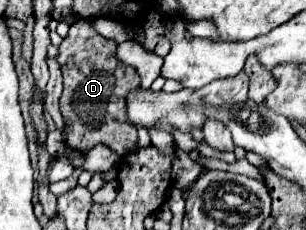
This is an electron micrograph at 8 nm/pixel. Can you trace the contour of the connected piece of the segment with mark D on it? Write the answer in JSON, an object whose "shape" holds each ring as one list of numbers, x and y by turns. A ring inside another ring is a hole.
{"shape":[[87,20,71,24,69,34,59,44,57,62,63,70,61,114,65,118,65,142,89,152,95,144,107,144,117,154,129,154,137,146,137,130,127,126,125,96,133,86,139,86,139,74,133,66,117,58,117,44,103,38]]}

